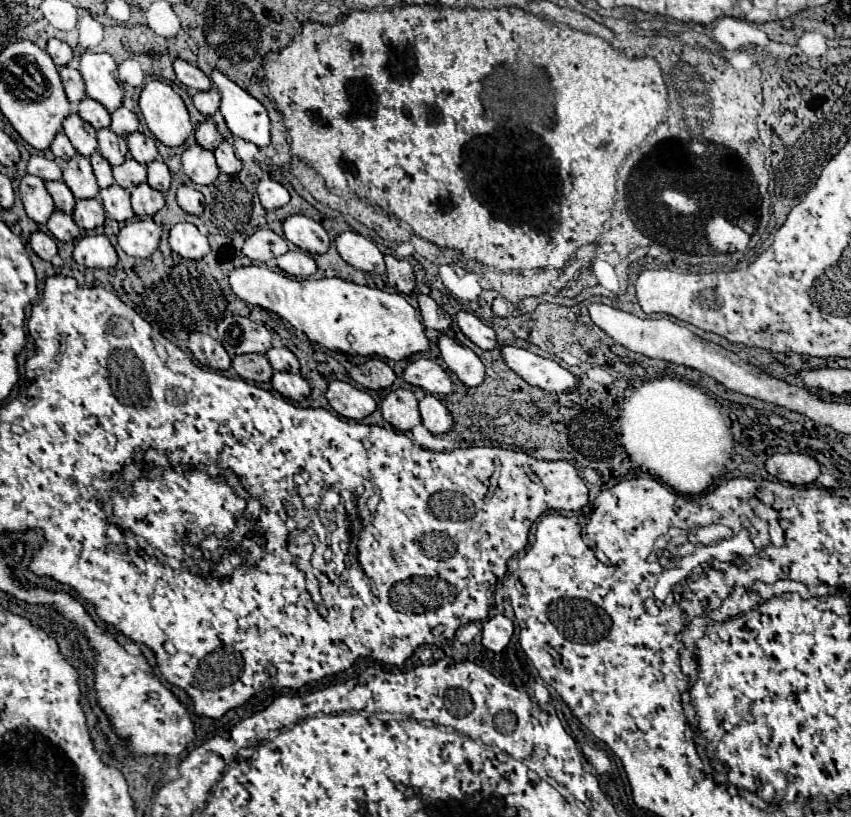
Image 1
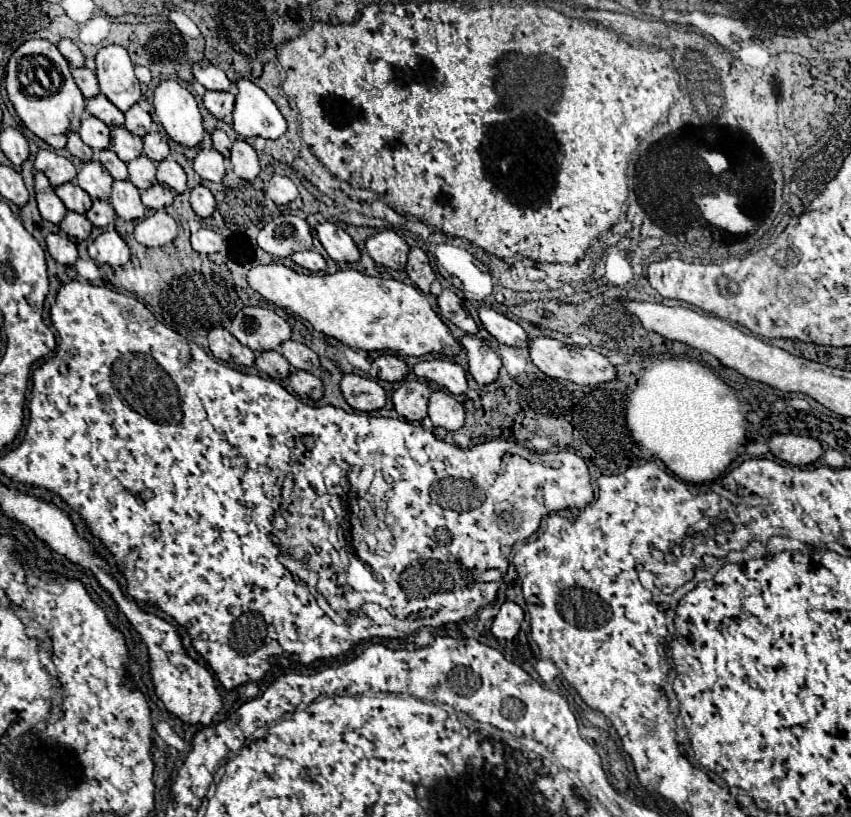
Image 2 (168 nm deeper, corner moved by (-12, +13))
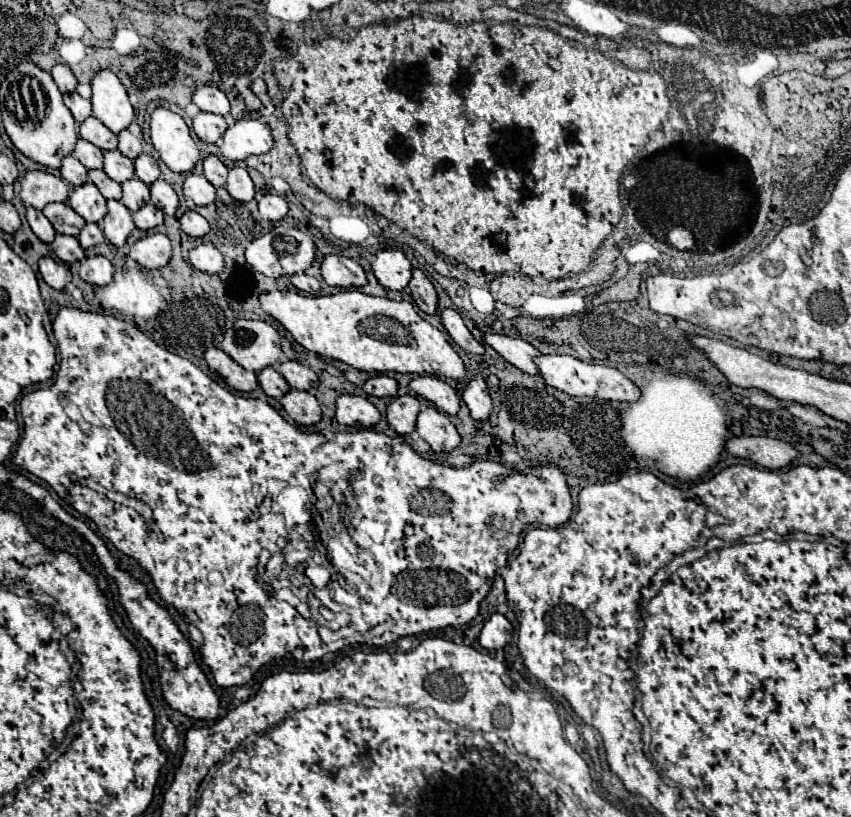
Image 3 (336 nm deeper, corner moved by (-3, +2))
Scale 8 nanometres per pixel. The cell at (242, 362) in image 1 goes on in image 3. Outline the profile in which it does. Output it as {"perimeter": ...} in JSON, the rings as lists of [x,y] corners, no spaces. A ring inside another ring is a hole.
{"perimeter":[[[271,366],[263,368],[257,374],[257,382],[259,382],[261,390],[271,398],[281,398],[289,390],[289,384],[285,382],[285,378],[281,378],[281,374]]]}

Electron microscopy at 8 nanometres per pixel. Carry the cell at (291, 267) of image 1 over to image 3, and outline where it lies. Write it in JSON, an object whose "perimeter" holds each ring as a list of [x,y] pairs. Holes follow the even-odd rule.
{"perimeter":[[[305,272],[303,274],[293,274],[291,276],[291,284],[301,290],[301,292],[307,292],[307,294],[317,294],[319,292],[319,280],[313,278],[313,276],[307,276]]]}

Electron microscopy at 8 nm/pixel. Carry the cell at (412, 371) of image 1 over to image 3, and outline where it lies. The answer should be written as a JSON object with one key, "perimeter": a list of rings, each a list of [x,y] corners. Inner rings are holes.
{"perimeter":[[[427,374],[427,376],[413,378],[409,386],[415,394],[427,398],[445,414],[457,414],[459,412],[459,396],[445,380]]]}

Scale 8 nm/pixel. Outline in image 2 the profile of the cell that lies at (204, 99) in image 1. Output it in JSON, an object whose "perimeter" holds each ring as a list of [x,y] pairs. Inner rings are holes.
{"perimeter":[[[206,91],[204,107],[218,121],[228,119],[232,115],[232,109],[234,109],[234,93],[230,93],[230,91]]]}

